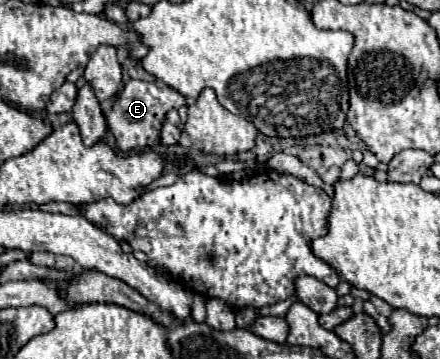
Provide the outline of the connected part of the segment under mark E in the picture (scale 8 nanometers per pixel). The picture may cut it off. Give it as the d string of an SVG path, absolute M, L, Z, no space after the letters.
M129 81L123 91L117 95L117 101L113 103L113 109L105 115L107 125L115 135L117 147L121 151L131 151L135 147L155 147L159 143L159 131L161 123L169 109L179 109L187 103L187 99L179 91L163 89L157 83L145 83L145 81Z

